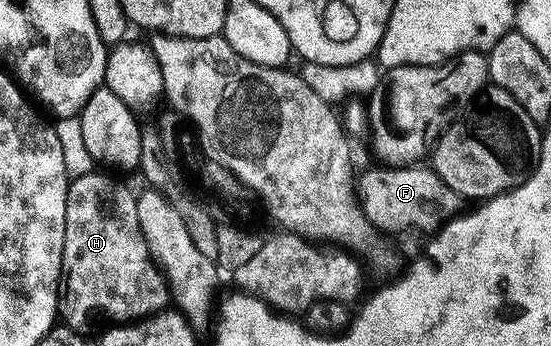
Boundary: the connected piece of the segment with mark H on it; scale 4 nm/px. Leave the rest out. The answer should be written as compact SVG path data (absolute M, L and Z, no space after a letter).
M93 170L69 179L66 194L66 238L62 242L62 287L58 297L58 316L67 327L87 329L92 316L105 316L108 322L135 322L165 311L172 300L172 289L159 264L152 258L142 226L138 226L135 191Z

